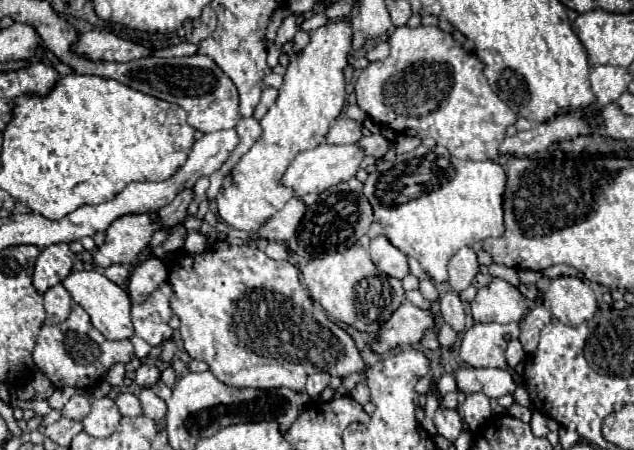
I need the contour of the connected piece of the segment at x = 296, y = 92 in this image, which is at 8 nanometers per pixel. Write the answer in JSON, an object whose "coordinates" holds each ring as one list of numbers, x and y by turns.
{"coordinates":[[329,19,325,25,315,29,311,33,311,41,293,55,287,65,287,73,283,75,283,85,275,105,259,121,263,133,223,179,223,187,215,199,217,213,227,225,253,231,283,209,283,205,293,197,291,191,279,187,279,179,297,153,325,143,331,121,339,117,347,97,343,69,347,67,351,41,351,23,345,19]]}

